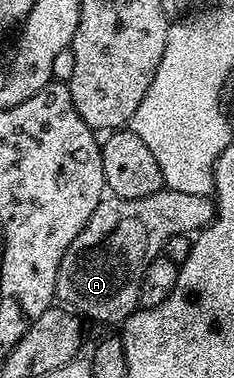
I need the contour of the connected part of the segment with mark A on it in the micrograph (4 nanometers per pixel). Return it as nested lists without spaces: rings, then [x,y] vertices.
[[[162,189],[147,197],[138,199],[119,199],[106,197],[91,213],[91,221],[83,225],[83,233],[67,245],[67,253],[63,253],[63,261],[59,261],[59,273],[55,281],[57,290],[55,299],[60,306],[84,317],[94,319],[97,323],[124,323],[127,316],[138,310],[137,294],[139,281],[143,281],[143,269],[151,260],[164,252],[167,241],[176,235],[192,236],[203,230],[215,214],[215,203],[208,195],[195,193],[179,193]]]

